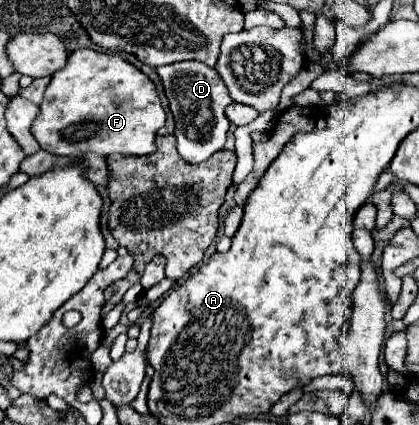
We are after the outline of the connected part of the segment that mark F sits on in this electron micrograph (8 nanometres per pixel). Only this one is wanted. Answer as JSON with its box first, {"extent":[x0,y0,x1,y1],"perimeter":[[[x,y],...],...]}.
{"extent":[31,49,165,157],"perimeter":[[[75,49],[65,67],[51,77],[31,133],[41,149],[51,155],[75,157],[93,151],[101,157],[111,153],[141,157],[155,151],[155,135],[163,125],[165,111],[147,75],[115,53]]]}

